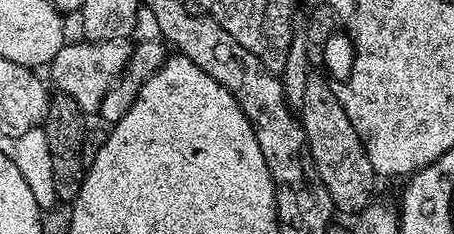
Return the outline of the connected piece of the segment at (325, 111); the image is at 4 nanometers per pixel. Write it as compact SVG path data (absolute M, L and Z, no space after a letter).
M310 71L305 84L303 102L297 110L310 146L311 159L336 211L351 214L350 216L361 214L364 207L372 203L371 196L377 175L369 163L363 141L357 136L357 130L349 120L336 89L333 86L331 88L317 71Z

